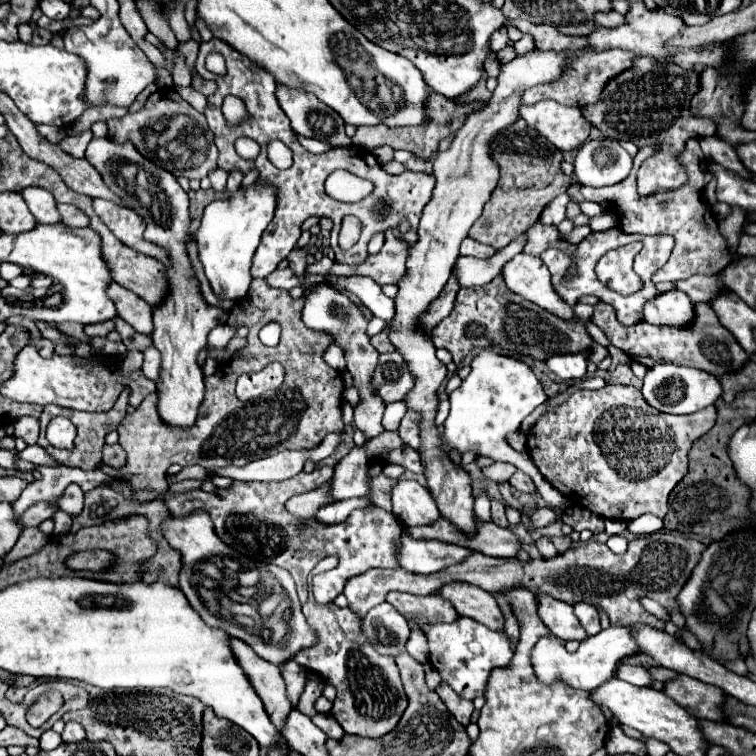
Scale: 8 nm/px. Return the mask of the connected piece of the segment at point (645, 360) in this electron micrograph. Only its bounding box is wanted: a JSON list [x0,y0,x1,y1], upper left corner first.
[592,302,750,376]

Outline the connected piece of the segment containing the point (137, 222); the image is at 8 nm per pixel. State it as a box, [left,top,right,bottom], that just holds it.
[94,198,170,266]

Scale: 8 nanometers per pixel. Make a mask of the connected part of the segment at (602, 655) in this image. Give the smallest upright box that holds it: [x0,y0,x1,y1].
[532,626,642,690]

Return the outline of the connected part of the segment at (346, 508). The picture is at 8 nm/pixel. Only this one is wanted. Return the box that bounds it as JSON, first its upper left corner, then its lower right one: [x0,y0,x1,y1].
[316,498,372,524]

